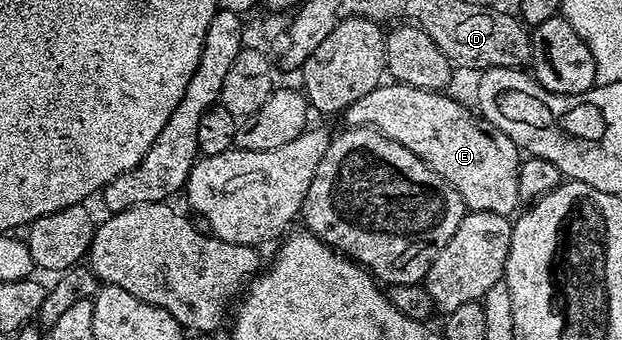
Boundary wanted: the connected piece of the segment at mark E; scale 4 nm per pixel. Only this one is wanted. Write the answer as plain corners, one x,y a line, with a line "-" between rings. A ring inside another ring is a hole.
396,80
388,84
376,86
348,106
343,112
344,125
370,126
415,152
419,160
439,172
459,192
469,210
512,215
519,206
517,173
523,161
517,145
498,126
492,126
448,93
415,88

